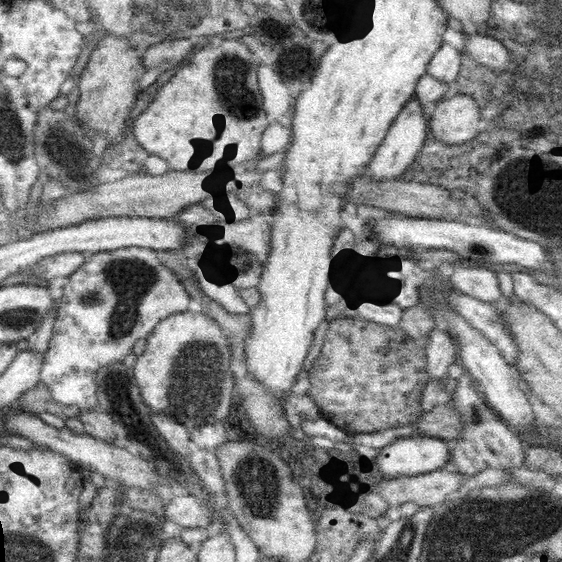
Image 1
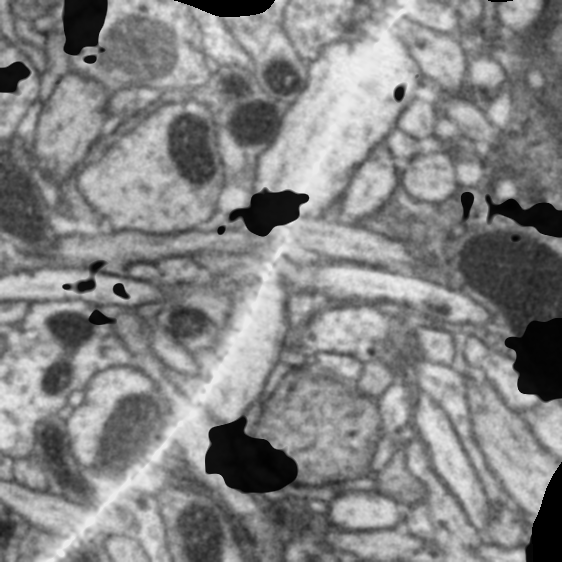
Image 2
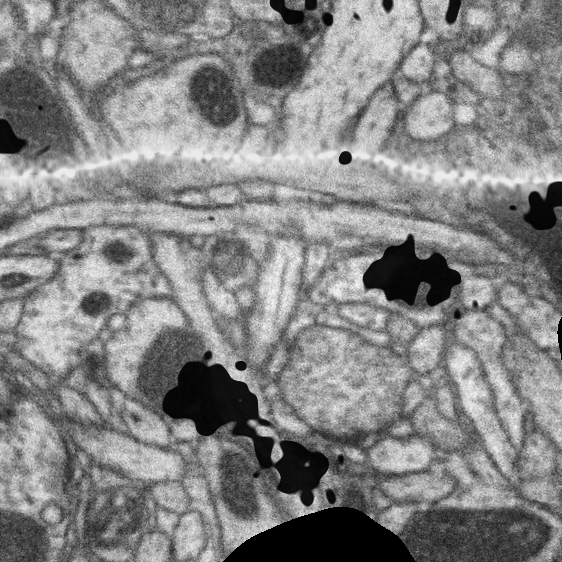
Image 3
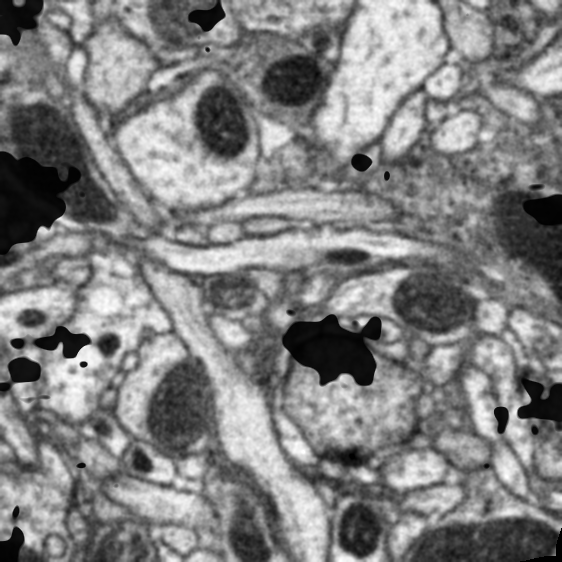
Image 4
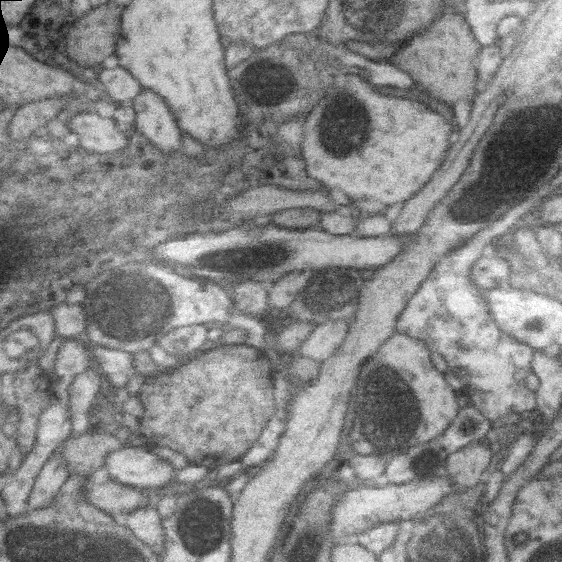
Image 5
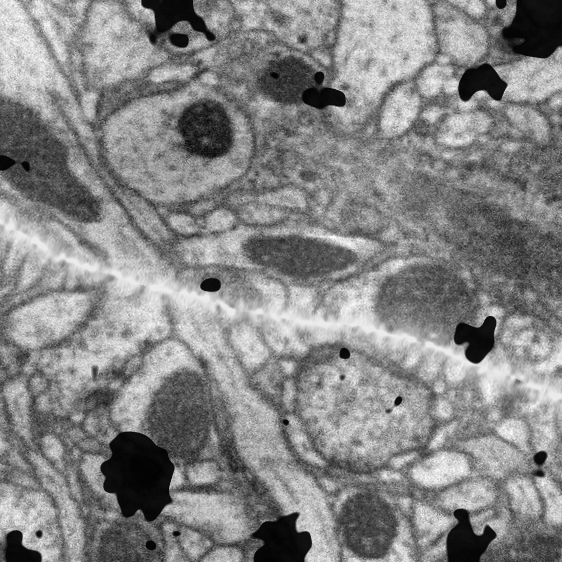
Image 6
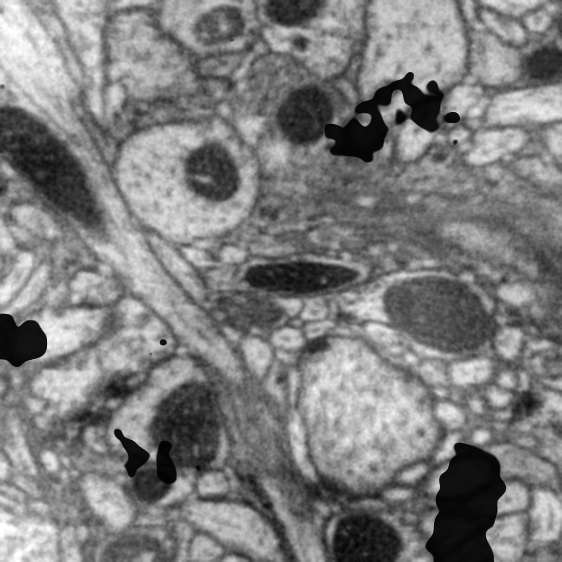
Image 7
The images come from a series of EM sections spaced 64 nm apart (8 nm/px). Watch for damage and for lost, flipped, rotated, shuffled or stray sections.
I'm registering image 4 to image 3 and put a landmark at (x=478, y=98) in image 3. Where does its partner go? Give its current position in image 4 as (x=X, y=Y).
(x=501, y=116)

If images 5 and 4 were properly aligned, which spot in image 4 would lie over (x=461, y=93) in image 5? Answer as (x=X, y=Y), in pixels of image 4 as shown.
(x=103, y=92)

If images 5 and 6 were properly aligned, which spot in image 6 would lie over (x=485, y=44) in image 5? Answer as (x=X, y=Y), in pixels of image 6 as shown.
(x=68, y=41)

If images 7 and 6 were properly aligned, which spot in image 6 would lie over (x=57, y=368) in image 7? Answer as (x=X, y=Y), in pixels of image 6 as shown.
(x=65, y=349)

